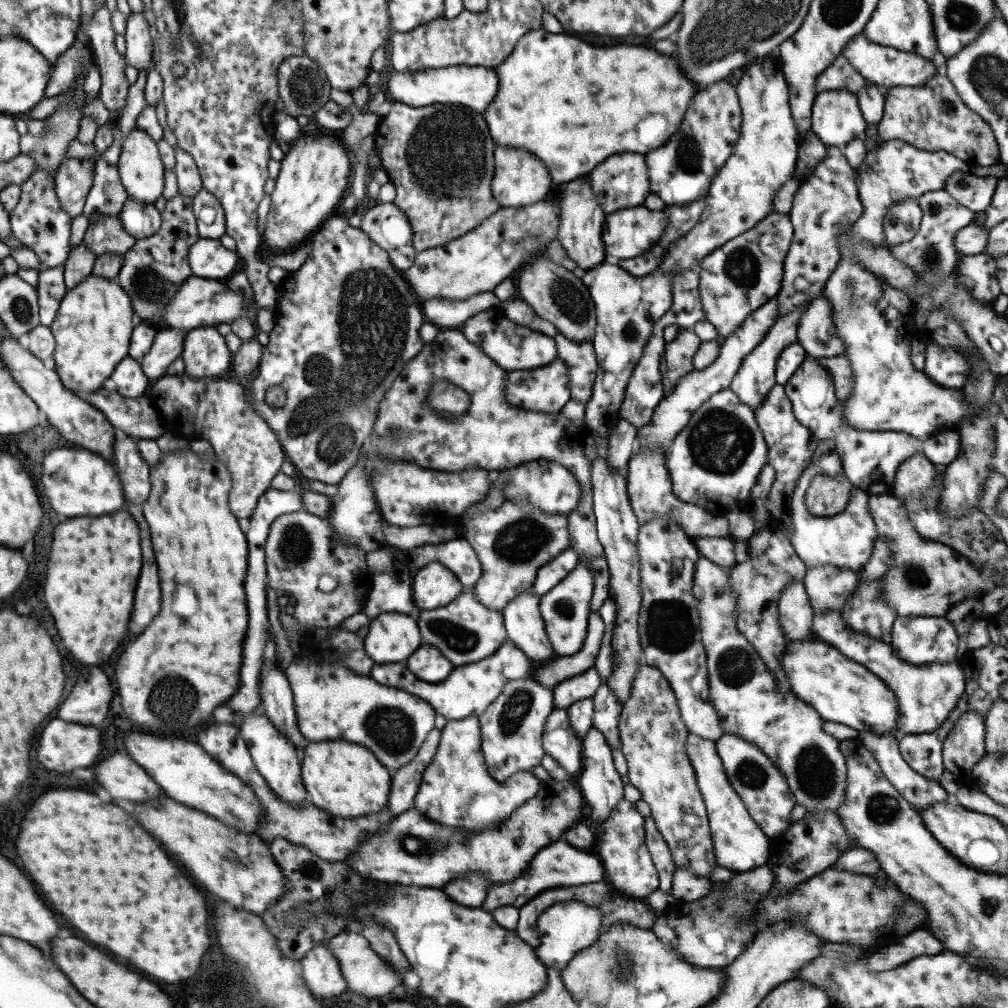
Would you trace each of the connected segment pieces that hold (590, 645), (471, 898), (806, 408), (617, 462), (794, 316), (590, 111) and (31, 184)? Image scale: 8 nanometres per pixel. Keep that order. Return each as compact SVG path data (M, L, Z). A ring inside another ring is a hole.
M590 611L587 619L586 635L579 651L571 656L555 656L545 663L534 664L533 680L542 687L552 689L563 679L575 676L589 667L597 656L605 627L597 611Z
M473 874L461 880L450 880L442 888L446 896L456 903L469 908L477 908L482 906L489 884L485 884L481 874Z
M807 356L799 365L799 368L787 379L783 388L786 397L789 399L795 420L797 420L799 424L802 424L807 431L811 432L813 437L817 439L817 442L828 440L833 445L832 451L839 457L841 469L843 469L843 474L847 477L847 481L849 481L852 486L869 494L869 496L889 494L894 488L893 475L895 475L897 467L899 467L901 461L907 460L907 457L911 457L915 455L915 453L923 454L925 459L936 467L949 464L949 462L957 458L958 454L961 454L961 449L959 449L961 443L959 443L958 432L956 430L947 431L945 427L939 427L939 433L936 433L934 437L921 441L901 432L859 431L847 426L844 424L844 420L842 420L841 402L836 400L834 396L833 383L833 379L828 373L828 370L821 366L815 357Z
M620 419L608 434L607 465L621 476L626 475L627 462L633 452L637 430L626 420Z
M804 302L791 312L777 317L774 323L767 329L759 344L748 355L744 356L739 368L736 370L736 374L733 375L729 389L753 412L754 408L765 398L767 391L776 383L774 379L774 366L778 354L785 346L795 342L797 321L807 305L808 303Z
M542 28L521 36L509 56L493 70L498 78L497 93L482 115L492 141L494 144L523 146L523 150L547 162L545 166L552 178L552 186L583 174L586 176L591 168L611 154L637 152L644 155L647 150L659 148L677 130L687 106L698 92L695 83L683 76L677 68L677 60L671 56L639 46L593 50L589 44L569 38L564 32L551 34Z
M35 169L29 178L20 184L17 204L8 212L11 235L37 255L43 269L62 266L70 250L69 227L72 218L61 208L53 185L54 177L51 173Z

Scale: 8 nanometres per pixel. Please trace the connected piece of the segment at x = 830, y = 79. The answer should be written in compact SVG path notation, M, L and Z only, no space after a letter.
M838 54L835 68L822 70L815 79L815 94L825 90L845 90L856 94L863 86L875 86L881 91L881 96L887 96L887 89L865 80L847 61Z

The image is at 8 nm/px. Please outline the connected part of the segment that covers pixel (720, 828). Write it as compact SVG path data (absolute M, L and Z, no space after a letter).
M688 732L684 747L706 808L708 829L717 866L742 873L765 865L771 853L772 837L761 832L749 816L739 795L731 788L720 758L717 756L714 741Z

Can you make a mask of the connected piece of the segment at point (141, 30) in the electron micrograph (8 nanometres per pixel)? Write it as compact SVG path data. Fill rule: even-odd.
M129 14L126 19L126 28L123 32L125 52L122 54L129 66L139 70L152 68L151 57L152 42L149 37L148 27L142 14Z

